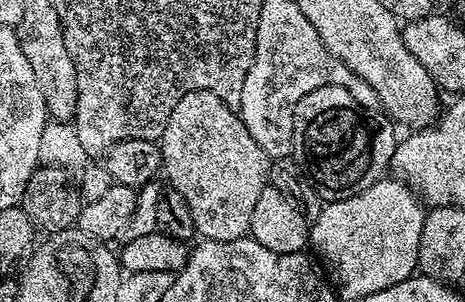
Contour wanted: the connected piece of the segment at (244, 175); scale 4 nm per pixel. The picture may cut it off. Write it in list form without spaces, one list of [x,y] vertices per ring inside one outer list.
[[[194,91],[179,100],[159,139],[162,173],[168,176],[167,184],[186,199],[194,227],[201,238],[210,241],[233,241],[249,236],[250,215],[254,215],[254,203],[270,181],[270,158],[262,147],[254,143],[250,131],[242,123],[239,112],[233,106],[222,103],[218,95],[206,91]]]

